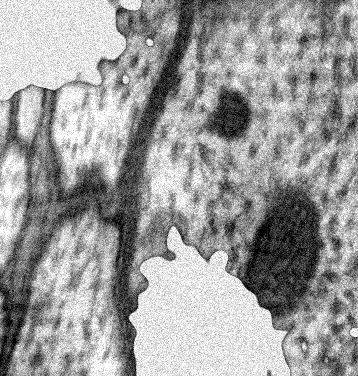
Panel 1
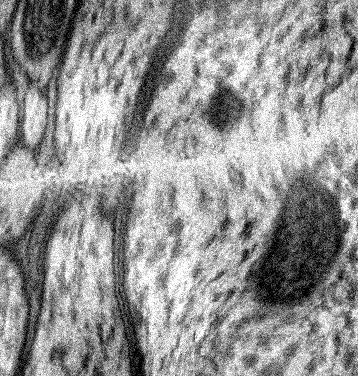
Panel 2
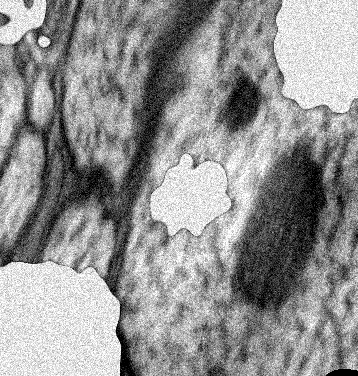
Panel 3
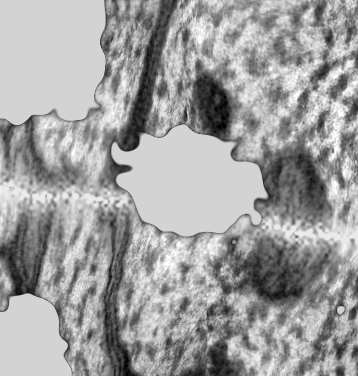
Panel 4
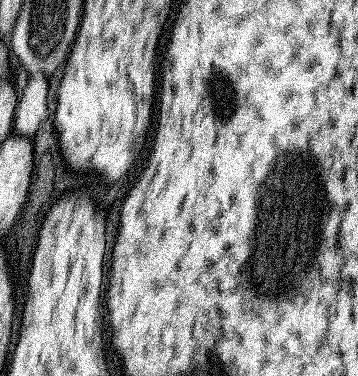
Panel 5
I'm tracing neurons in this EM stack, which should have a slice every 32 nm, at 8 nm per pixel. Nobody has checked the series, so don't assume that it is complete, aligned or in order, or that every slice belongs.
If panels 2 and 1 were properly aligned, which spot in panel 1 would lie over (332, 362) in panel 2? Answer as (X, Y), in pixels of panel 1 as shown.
(319, 367)

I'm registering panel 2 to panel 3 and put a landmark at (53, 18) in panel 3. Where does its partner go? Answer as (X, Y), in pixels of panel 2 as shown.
(43, 22)

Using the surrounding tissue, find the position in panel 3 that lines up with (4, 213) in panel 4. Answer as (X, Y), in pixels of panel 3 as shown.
(12, 210)

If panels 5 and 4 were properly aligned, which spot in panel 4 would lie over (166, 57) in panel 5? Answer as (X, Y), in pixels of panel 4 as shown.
(155, 62)

